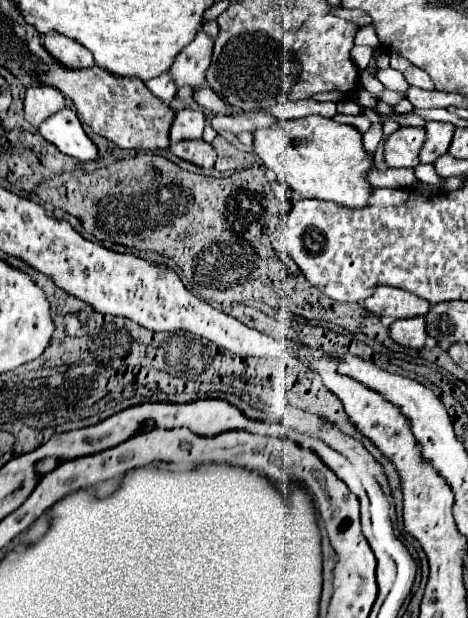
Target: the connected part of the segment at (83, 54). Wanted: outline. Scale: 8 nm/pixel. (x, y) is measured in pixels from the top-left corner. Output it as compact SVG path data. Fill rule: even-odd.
M44 35L42 37L44 47L64 65L68 67L92 67L94 57L86 47L80 43L74 43L74 39L66 39L66 35Z

